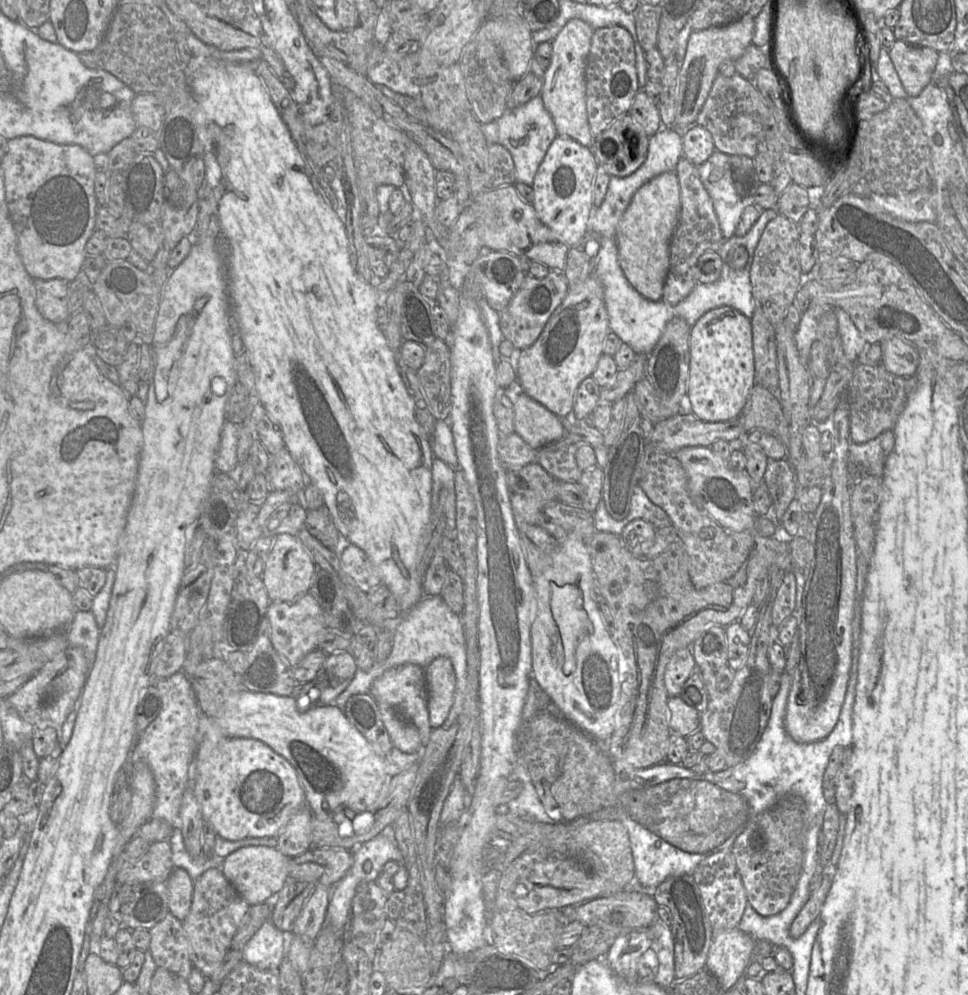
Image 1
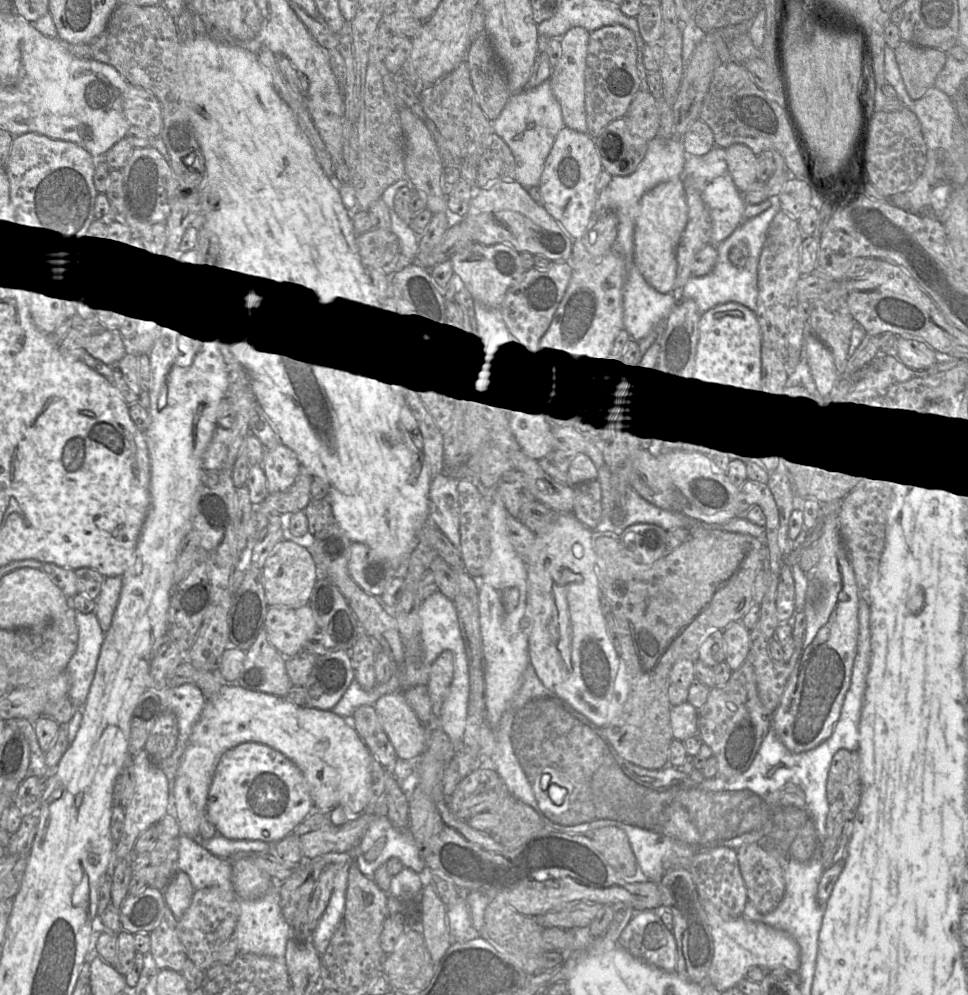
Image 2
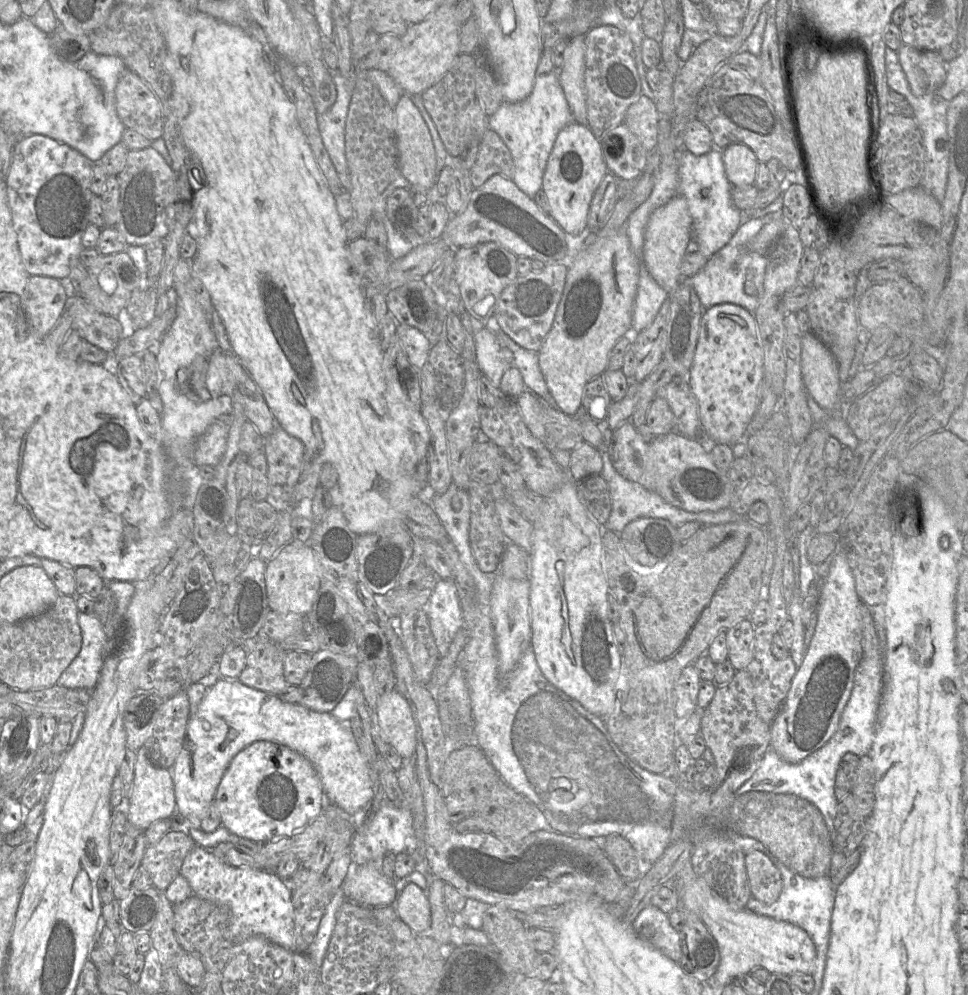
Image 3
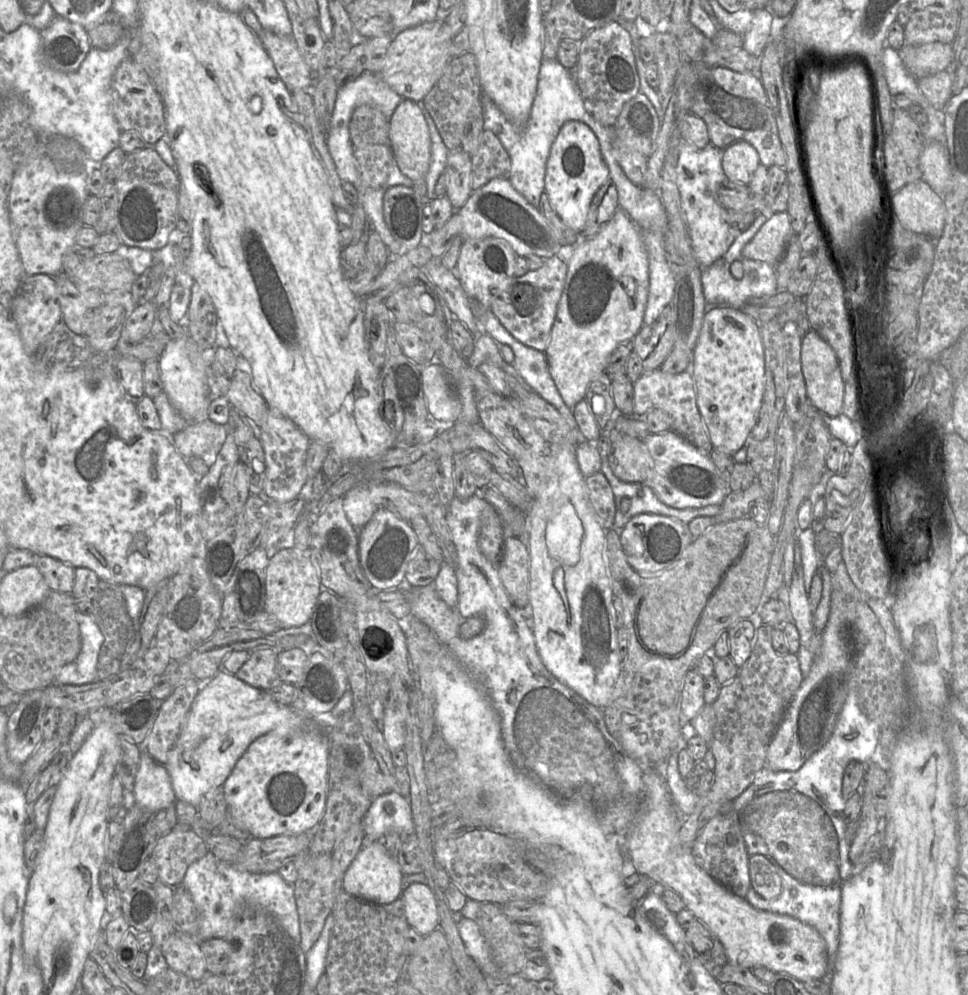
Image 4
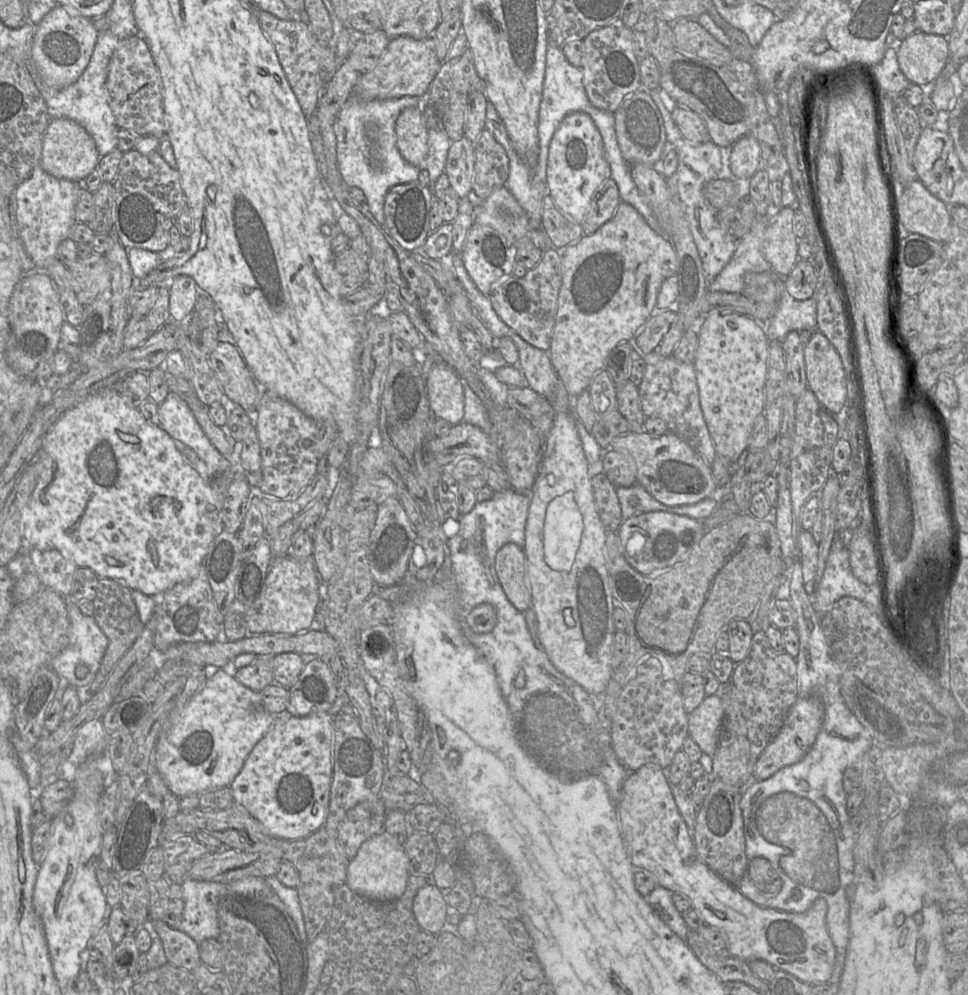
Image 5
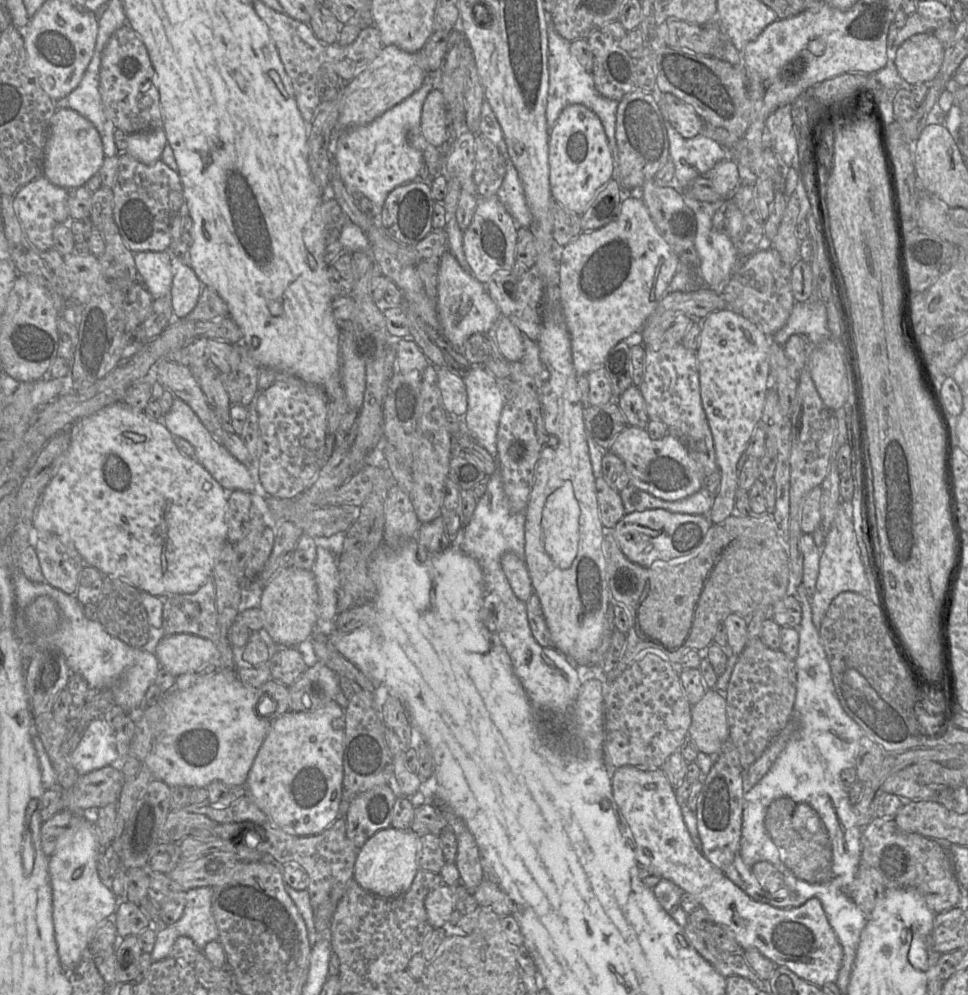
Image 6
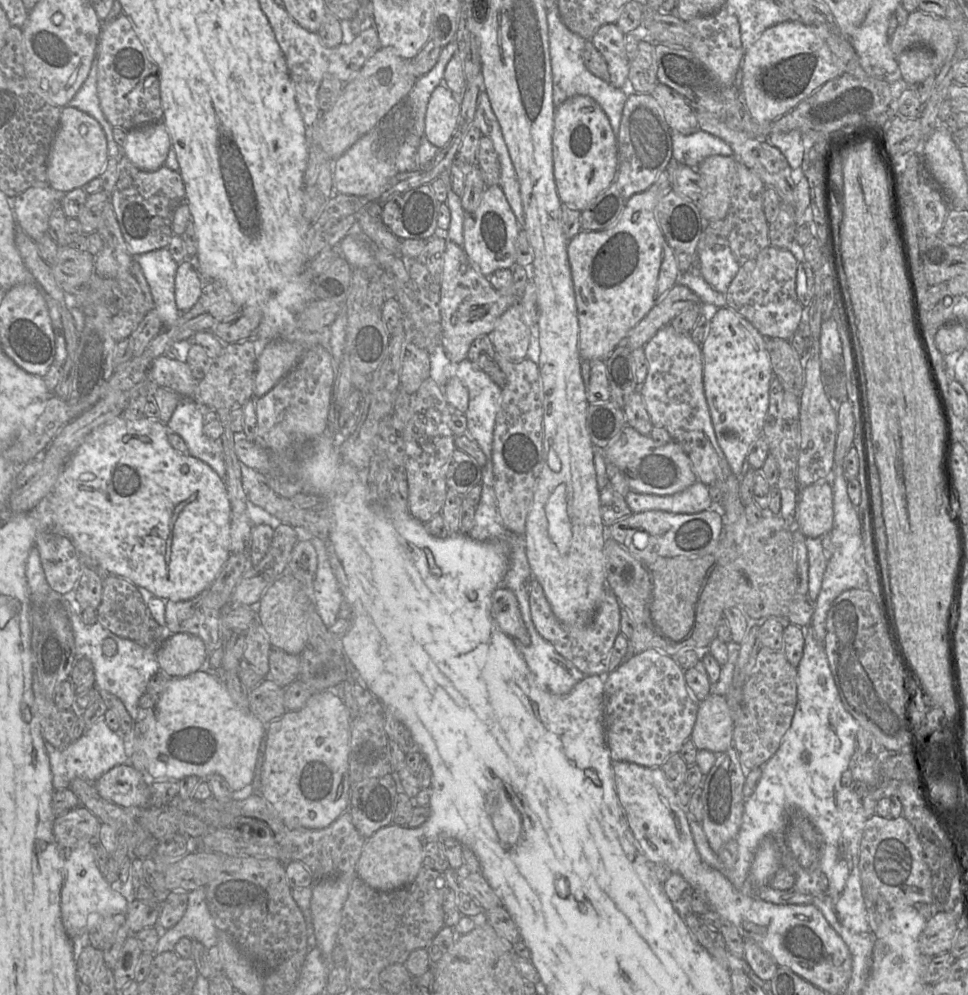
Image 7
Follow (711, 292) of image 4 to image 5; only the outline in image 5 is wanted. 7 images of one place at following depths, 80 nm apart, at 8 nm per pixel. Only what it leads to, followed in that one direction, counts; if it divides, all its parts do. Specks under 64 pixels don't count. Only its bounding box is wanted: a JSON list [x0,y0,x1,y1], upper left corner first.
[708,215,773,293]

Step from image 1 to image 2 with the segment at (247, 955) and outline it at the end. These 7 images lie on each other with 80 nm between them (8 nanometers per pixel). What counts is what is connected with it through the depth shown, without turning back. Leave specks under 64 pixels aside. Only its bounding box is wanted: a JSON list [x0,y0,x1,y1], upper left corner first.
[230,885,292,958]

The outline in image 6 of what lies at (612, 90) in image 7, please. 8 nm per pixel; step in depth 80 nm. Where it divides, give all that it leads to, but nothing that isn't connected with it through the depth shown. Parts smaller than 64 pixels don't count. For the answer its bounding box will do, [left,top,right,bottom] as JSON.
[546,13,619,183]

